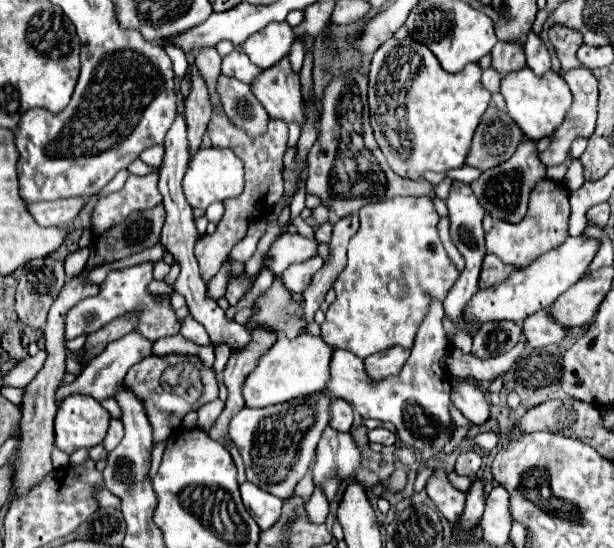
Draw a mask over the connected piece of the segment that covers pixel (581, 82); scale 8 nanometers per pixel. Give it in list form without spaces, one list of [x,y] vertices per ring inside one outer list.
[[[574,68],[562,72],[562,78],[570,86],[574,102],[572,108],[568,110],[566,122],[552,136],[554,142],[550,144],[550,148],[542,152],[544,166],[562,164],[566,160],[572,140],[576,136],[590,136],[594,132],[598,106],[598,80],[592,76],[588,68]]]

